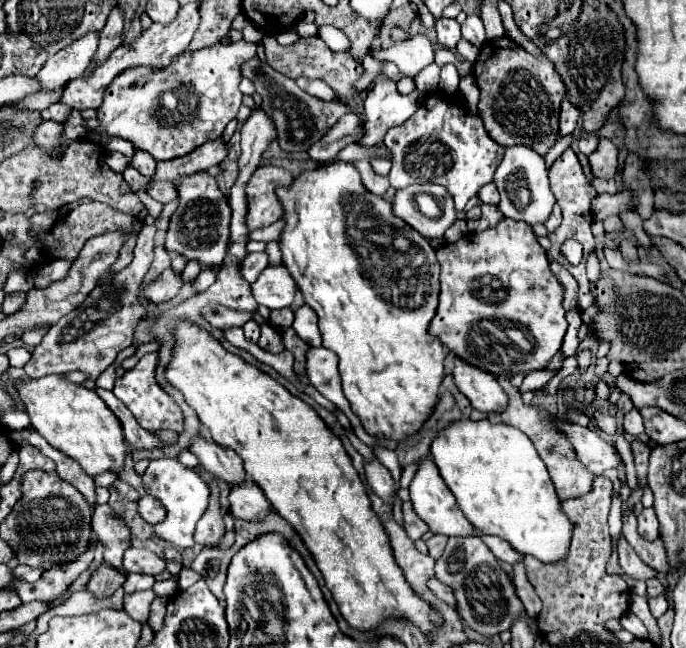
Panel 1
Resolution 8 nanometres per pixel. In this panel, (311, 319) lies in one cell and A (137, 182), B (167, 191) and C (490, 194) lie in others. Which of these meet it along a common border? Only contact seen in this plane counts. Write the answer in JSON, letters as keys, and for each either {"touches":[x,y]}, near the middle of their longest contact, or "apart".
{"A":"apart","B":"apart","C":"apart"}

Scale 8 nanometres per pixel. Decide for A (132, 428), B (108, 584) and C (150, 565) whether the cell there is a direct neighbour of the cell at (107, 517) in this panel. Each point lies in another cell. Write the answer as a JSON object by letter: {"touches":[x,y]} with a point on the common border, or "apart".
{"A":"apart","B":{"touches":[112,566]},"C":{"touches":[123,555]}}

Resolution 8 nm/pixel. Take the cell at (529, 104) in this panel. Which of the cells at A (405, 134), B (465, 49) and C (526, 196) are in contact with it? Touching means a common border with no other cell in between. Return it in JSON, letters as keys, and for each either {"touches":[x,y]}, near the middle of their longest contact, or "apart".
{"A":{"touches":[488,132]},"B":{"touches":[478,55]},"C":{"touches":[526,146]}}

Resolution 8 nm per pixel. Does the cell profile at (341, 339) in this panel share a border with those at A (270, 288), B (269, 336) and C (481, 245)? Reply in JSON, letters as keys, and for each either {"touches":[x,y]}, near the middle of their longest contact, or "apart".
{"A":{"touches":[291,275]},"B":"apart","C":{"touches":[438,304]}}

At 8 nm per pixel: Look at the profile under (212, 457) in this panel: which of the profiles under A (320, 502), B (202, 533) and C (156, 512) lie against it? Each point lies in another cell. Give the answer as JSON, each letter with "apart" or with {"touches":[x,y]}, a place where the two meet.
{"A":{"touches":[238,456]},"B":{"touches":[207,471]},"C":"apart"}

